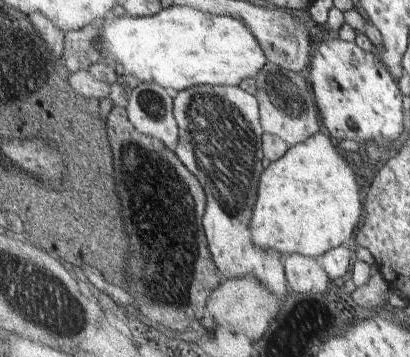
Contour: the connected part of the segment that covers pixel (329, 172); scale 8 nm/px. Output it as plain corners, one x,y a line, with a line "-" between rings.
316,133
289,151
263,172
255,206
253,239
257,247
321,258
357,234
362,224
364,202
356,172
338,150
330,134

